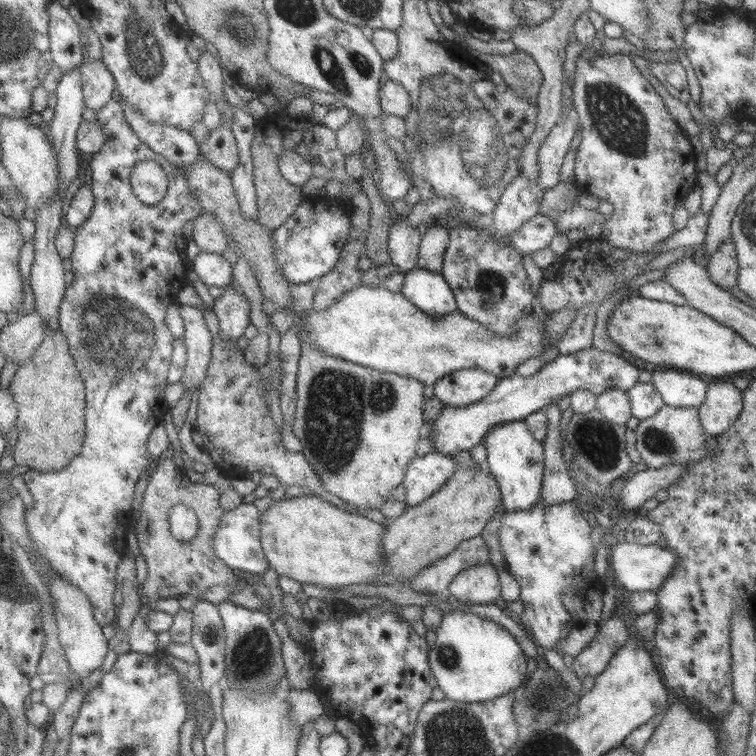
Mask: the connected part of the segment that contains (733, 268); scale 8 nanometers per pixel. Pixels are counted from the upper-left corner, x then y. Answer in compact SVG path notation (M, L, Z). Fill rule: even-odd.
M730 236L723 239L723 243L708 258L705 268L710 281L717 286L729 290L737 285L738 264L735 258L735 246Z

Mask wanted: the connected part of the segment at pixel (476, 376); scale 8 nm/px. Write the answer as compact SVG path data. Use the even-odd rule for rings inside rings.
M478 368L453 372L434 388L434 397L445 405L467 407L483 400L499 384L500 379L491 372Z

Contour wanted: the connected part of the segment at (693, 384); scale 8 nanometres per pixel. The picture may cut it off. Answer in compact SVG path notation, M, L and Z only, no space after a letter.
M656 367L650 384L665 405L675 408L697 407L705 400L708 384L702 376L673 368Z

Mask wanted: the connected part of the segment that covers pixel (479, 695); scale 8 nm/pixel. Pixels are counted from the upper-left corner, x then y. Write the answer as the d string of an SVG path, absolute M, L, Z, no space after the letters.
M454 609L444 615L436 634L436 641L430 647L430 665L433 667L433 674L437 677L438 688L447 698L467 703L480 703L513 692L525 683L528 657L519 646L519 642L515 640L515 636L511 636L497 622L481 618L471 612L465 614L462 610Z

